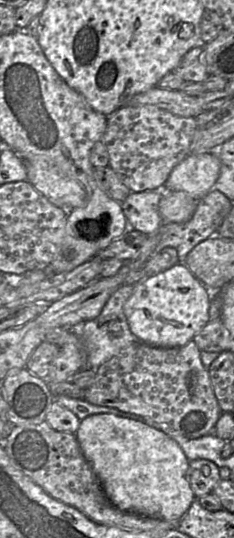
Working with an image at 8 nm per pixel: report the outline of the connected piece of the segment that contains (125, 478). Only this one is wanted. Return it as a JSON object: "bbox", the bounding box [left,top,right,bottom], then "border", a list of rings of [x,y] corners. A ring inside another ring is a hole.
{"bbox":[75,413,195,521],"border":[[[101,413],[80,421],[75,433],[80,449],[118,509],[165,521],[180,521],[195,495],[188,482],[189,460],[179,444],[147,424]]]}

